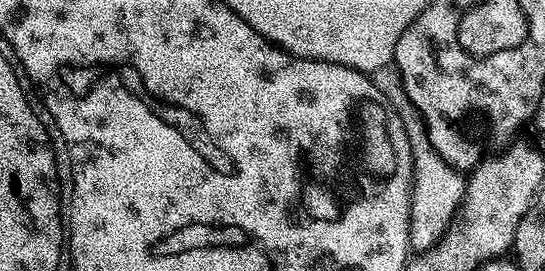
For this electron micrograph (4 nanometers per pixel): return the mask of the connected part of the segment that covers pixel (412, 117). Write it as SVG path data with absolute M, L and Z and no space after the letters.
M396 67L381 68L372 73L373 87L394 104L401 108L401 124L405 127L404 139L409 142L413 155L413 198L409 215L409 243L414 249L428 250L449 231L458 215L461 202L465 198L466 177L452 168L445 159L431 146L429 136L425 133L425 124L421 116L409 103L405 87Z

